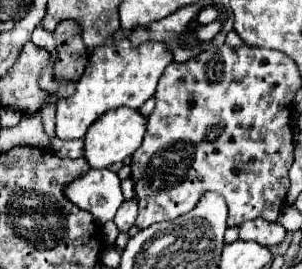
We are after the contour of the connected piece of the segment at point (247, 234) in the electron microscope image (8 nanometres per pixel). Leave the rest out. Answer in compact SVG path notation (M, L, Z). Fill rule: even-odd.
M252 219L242 223L242 227L238 227L240 231L240 239L242 241L256 241L264 247L272 247L282 243L286 229L282 225L274 223L266 223L266 219Z

